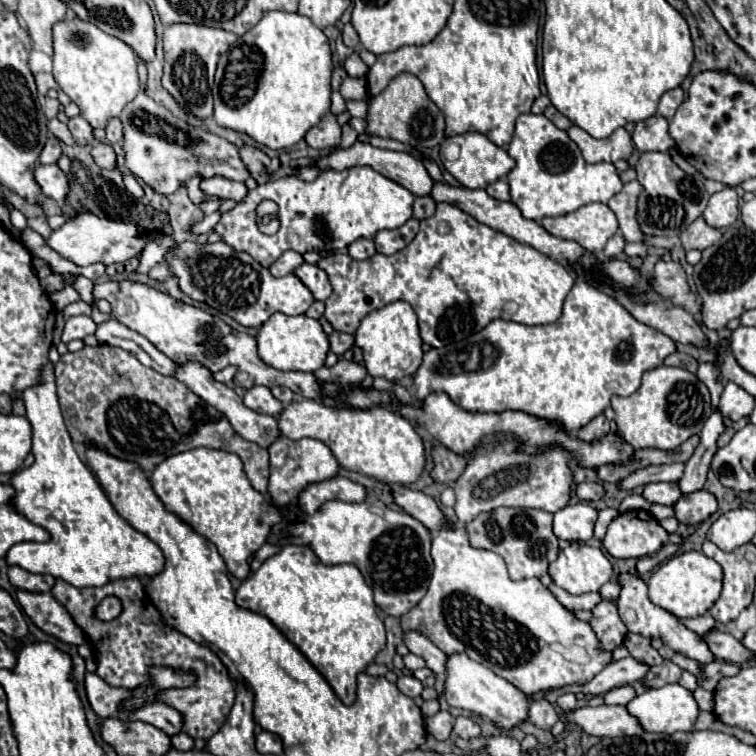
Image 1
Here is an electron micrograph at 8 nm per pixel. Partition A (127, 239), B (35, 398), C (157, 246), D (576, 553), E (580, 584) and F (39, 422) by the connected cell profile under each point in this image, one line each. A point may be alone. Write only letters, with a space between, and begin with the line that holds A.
A
B F
C
D E

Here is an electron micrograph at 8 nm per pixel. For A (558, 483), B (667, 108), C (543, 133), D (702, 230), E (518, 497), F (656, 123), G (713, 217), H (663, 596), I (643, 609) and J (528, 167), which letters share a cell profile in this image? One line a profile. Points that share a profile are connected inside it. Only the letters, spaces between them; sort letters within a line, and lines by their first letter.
A E
B
C J
D
F
G
H
I

